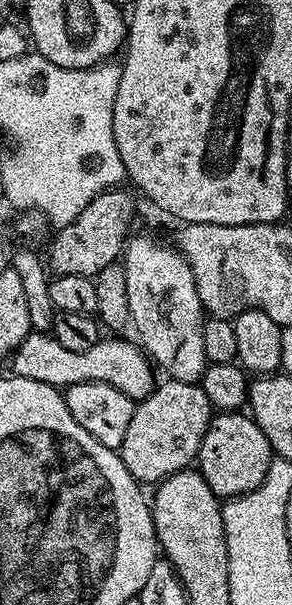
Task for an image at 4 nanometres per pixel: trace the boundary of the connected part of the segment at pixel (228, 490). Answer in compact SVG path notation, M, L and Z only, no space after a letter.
M240 410L221 411L213 415L212 425L208 427L202 438L198 471L216 497L245 496L247 492L253 492L264 481L273 459L272 444L251 415Z

